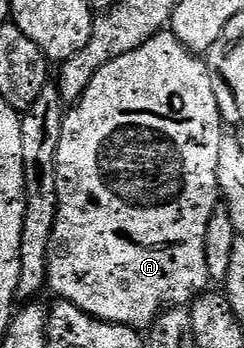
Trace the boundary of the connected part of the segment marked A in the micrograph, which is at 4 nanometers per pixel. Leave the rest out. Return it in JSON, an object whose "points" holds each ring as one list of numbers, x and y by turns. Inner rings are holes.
{"points":[[162,30,156,36,150,36,143,46,131,50,131,54,123,54,123,58,115,58,115,62,107,62,107,66,103,66,103,70,99,70,99,74,91,78,91,86,87,86,81,99,66,111,63,130,59,134,59,210,47,254,48,291,53,291,57,300,66,300,79,306,79,310,91,314,96,320,122,324,138,330,148,329,162,311,170,306,192,304,211,284,207,270,205,239,207,222,211,222,211,214,219,206,217,171,222,135,223,121,219,106,215,102,215,90,211,90,209,68,200,55,188,52,179,42,179,38,173,36,172,31]]}

